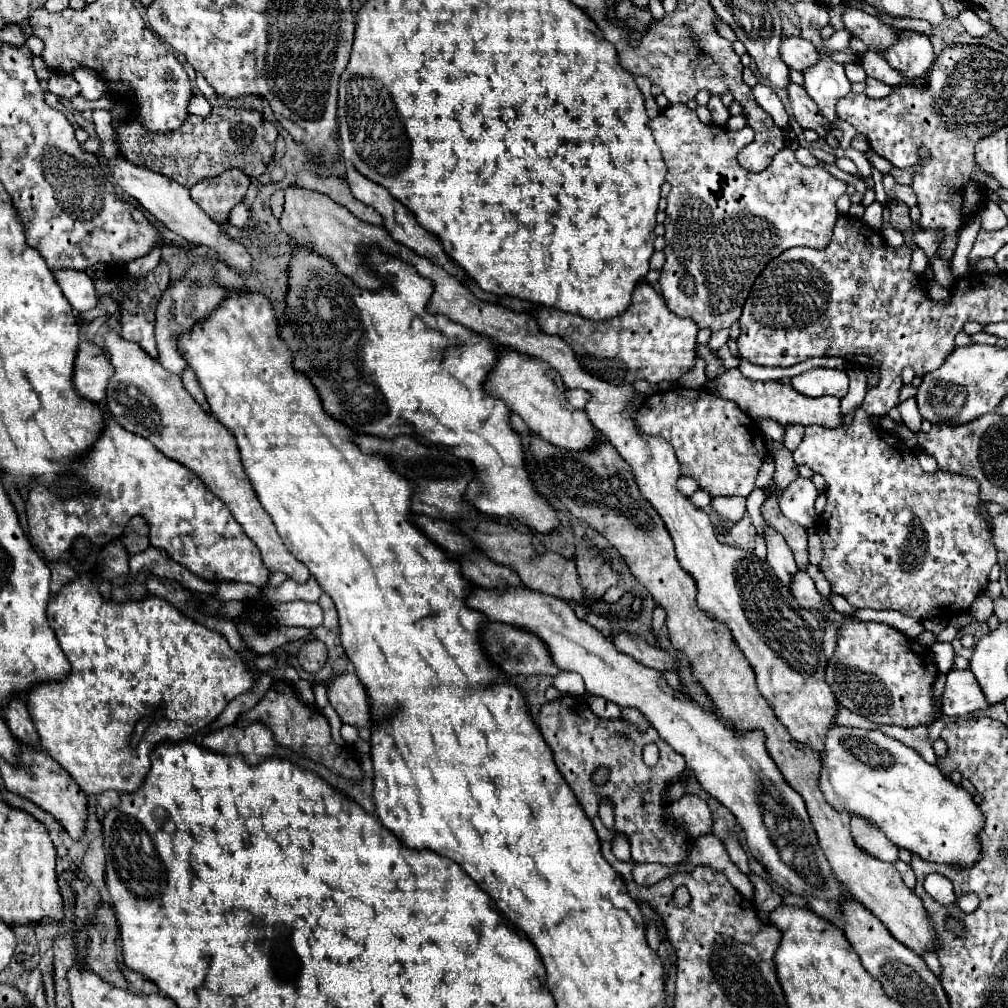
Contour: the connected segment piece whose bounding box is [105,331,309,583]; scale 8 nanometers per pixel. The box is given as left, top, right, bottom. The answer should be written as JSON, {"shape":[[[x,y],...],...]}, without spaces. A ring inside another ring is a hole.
{"shape":[[[107,331],[105,351],[115,367],[115,377],[109,381],[105,399],[105,405],[113,419],[123,429],[151,439],[157,451],[161,451],[167,459],[173,459],[193,471],[193,475],[199,477],[205,487],[229,507],[235,521],[243,527],[245,535],[259,547],[263,565],[271,573],[283,571],[295,583],[305,583],[309,579],[309,569],[287,551],[271,517],[261,507],[243,471],[239,449],[231,431],[227,431],[213,415],[205,413],[199,407],[199,403],[185,391],[179,375],[165,371],[161,363],[141,351],[137,343],[123,341],[115,331]]]}

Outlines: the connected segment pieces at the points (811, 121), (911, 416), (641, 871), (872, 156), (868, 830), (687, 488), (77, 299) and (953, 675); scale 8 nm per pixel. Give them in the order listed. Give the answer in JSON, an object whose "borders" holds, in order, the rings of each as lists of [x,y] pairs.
{"borders":[[[[791,83],[787,87],[787,93],[789,93],[789,101],[791,101],[791,107],[793,107],[793,115],[797,119],[797,123],[803,127],[803,129],[813,129],[817,131],[817,135],[821,139],[825,139],[825,135],[831,131],[831,123],[821,115],[821,111],[817,109],[817,105],[813,103],[813,99],[809,99],[807,91],[795,83]]],[[[907,399],[907,401],[899,403],[899,411],[901,411],[901,417],[903,417],[905,425],[911,427],[911,429],[913,429],[911,421],[923,421],[921,415],[919,415],[919,411],[917,411],[917,403],[915,403],[915,399]]],[[[647,863],[645,867],[637,867],[637,871],[633,871],[633,877],[637,879],[637,883],[657,883],[657,881],[669,877],[669,873],[671,873],[669,867]]],[[[867,151],[865,155],[867,155],[869,163],[871,163],[877,171],[881,171],[881,173],[889,173],[889,171],[891,171],[891,167],[893,167],[893,165],[891,165],[887,159],[883,159],[881,155],[877,155],[875,151]]],[[[851,815],[851,837],[853,837],[855,845],[871,857],[877,857],[887,863],[895,863],[899,859],[899,855],[897,855],[899,847],[893,845],[881,829],[873,827],[861,815]]],[[[681,477],[681,479],[677,481],[677,487],[679,487],[679,491],[681,491],[683,495],[693,495],[693,493],[699,489],[699,483],[695,483],[693,477]]],[[[55,269],[53,271],[57,285],[61,287],[63,295],[67,297],[67,301],[71,303],[71,307],[77,313],[89,311],[97,305],[97,295],[93,289],[93,281],[85,271],[77,271],[77,269]]],[[[949,671],[943,691],[941,711],[947,717],[965,717],[973,711],[987,709],[991,703],[983,695],[975,675],[971,671]]]]}

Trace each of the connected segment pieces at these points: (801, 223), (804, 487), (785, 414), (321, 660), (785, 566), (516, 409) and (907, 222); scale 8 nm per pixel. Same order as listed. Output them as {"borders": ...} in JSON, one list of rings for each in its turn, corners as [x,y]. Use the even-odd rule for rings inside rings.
{"borders":[[[[683,103],[665,107],[651,121],[651,131],[663,151],[669,169],[667,183],[671,185],[665,209],[667,245],[663,251],[667,261],[659,279],[663,299],[675,315],[689,317],[699,327],[709,327],[711,331],[729,329],[731,323],[739,321],[751,285],[771,259],[791,247],[825,249],[829,245],[837,221],[835,201],[847,191],[847,185],[821,167],[801,165],[795,151],[787,147],[779,151],[765,171],[749,173],[739,165],[737,153],[753,141],[753,129],[743,127],[729,131],[727,127],[705,125],[699,121],[697,113]]],[[[799,477],[795,479],[793,485],[781,491],[779,509],[787,519],[799,523],[805,529],[813,529],[817,523],[817,513],[813,509],[815,499],[817,499],[817,489],[811,483],[811,479]]],[[[729,369],[725,375],[715,379],[717,383],[717,395],[729,401],[735,401],[741,411],[751,415],[751,419],[765,419],[771,417],[779,421],[781,425],[791,425],[791,423],[801,423],[803,427],[807,425],[821,425],[821,427],[839,427],[843,425],[843,411],[841,411],[841,399],[837,397],[807,397],[793,387],[779,383],[779,381],[751,381],[741,375],[739,369]]],[[[311,639],[297,651],[297,661],[307,673],[317,673],[327,663],[327,647],[319,639]]],[[[765,521],[763,525],[765,541],[767,541],[767,563],[775,571],[775,575],[789,587],[791,575],[797,573],[797,565],[793,563],[793,553],[789,551],[789,545],[785,539]]],[[[501,351],[499,361],[495,363],[489,379],[485,383],[485,391],[493,393],[493,397],[509,403],[509,409],[529,425],[529,429],[541,439],[553,443],[555,447],[567,451],[589,451],[597,443],[597,429],[589,421],[587,413],[581,409],[573,409],[565,399],[565,387],[561,377],[545,363],[527,355],[517,355],[515,351]]],[[[895,199],[895,201],[891,203],[889,211],[891,211],[891,225],[893,225],[895,229],[905,231],[905,229],[911,229],[911,227],[913,227],[913,221],[911,221],[911,217],[909,217],[909,207],[907,207],[903,201]]]]}

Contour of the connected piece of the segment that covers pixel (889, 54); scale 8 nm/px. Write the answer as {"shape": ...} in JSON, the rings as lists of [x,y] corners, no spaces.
{"shape":[[[901,31],[901,41],[889,47],[883,57],[905,79],[919,79],[931,69],[935,53],[931,41],[925,35],[915,31]]]}

